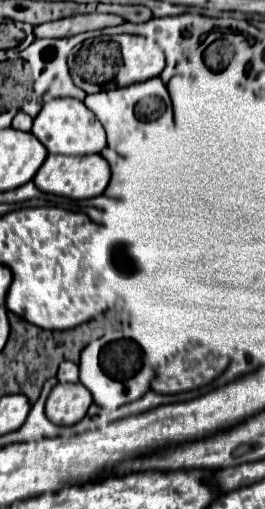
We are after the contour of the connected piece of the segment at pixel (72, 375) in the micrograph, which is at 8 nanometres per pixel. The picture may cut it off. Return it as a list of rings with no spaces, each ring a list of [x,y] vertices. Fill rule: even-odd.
[[[62,362],[58,370],[58,380],[60,382],[78,382],[78,366],[74,362]]]

